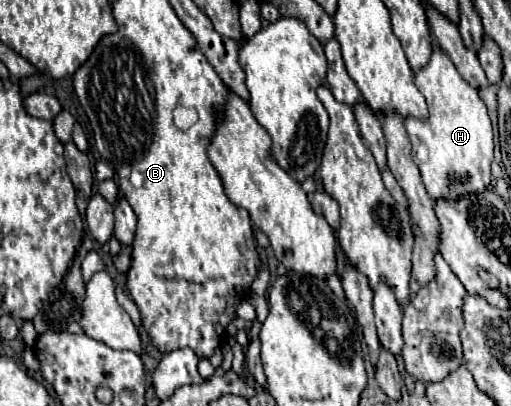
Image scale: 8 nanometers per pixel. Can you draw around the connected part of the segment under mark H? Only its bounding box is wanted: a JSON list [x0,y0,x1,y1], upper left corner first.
[404,47,494,199]

